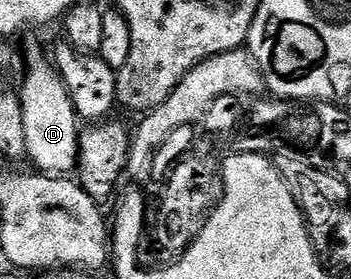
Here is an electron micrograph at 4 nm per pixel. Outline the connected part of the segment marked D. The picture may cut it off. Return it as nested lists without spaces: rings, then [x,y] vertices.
[[[35,42],[27,46],[27,75],[23,78],[23,90],[18,91],[18,96],[25,116],[26,157],[31,158],[35,165],[32,167],[52,176],[70,175],[79,164],[81,122],[58,65],[52,59],[50,62]]]

